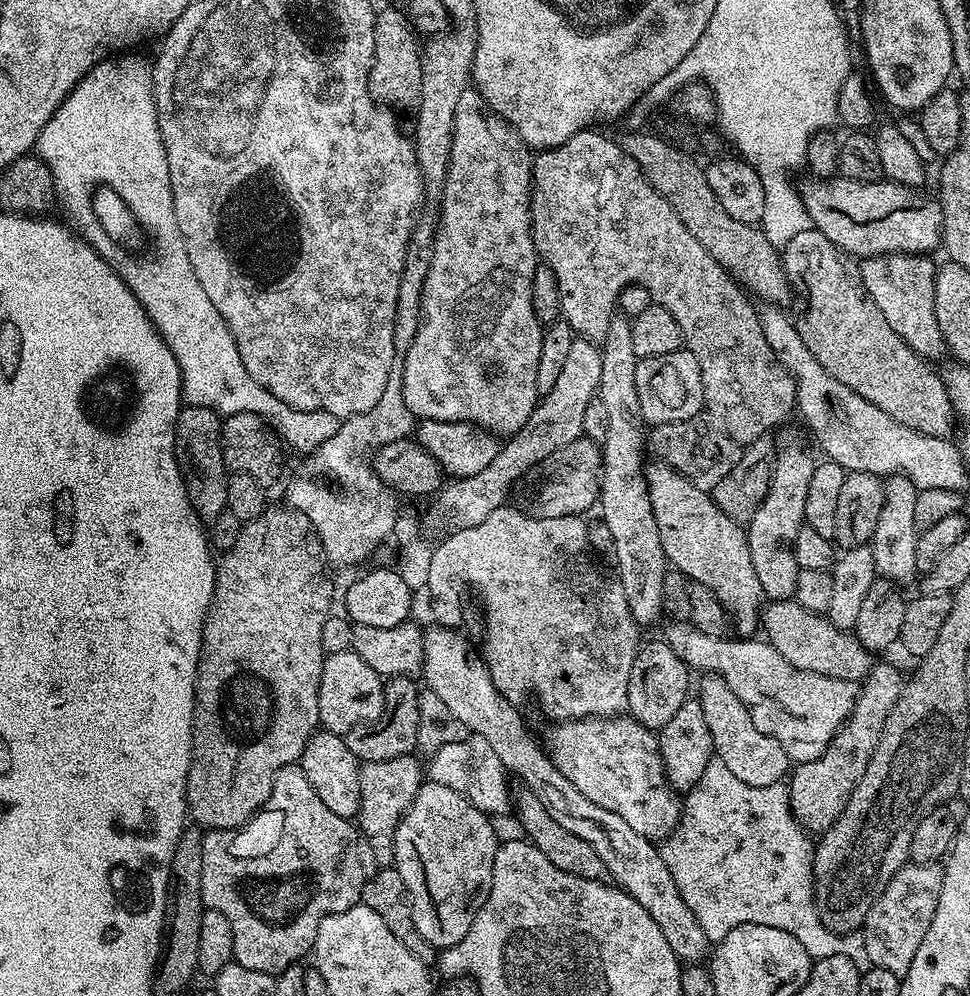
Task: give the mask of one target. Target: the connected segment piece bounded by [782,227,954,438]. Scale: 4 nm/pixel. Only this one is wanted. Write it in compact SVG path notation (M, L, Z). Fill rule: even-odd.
M817 228L802 230L782 250L784 261L784 272L788 276L793 289L804 291L804 313L798 316L798 327L802 334L802 342L810 346L810 354L818 358L822 367L834 374L842 386L850 386L854 394L862 394L866 402L874 402L878 410L886 410L890 418L902 422L902 426L918 430L927 436L951 437L952 420L954 413L948 392L944 383L940 380L939 371L932 368L927 359L918 355L894 330L890 330L890 322L882 315L882 310L870 298L866 286L860 277L860 270L857 261L848 253L843 252L826 234L822 234Z

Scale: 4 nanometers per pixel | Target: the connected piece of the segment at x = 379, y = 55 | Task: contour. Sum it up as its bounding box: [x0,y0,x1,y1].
[368,8,422,109]

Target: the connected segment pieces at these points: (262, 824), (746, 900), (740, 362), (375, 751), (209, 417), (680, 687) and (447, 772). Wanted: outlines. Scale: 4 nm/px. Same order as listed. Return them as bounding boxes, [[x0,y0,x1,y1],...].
[[202,763,366,976],[659,754,873,973],[532,130,796,441],[344,676,421,760],[176,404,230,526],[627,639,690,730],[426,735,512,815]]

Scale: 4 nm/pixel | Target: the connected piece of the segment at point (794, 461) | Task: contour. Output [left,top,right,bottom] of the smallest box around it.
[746,444,817,601]

